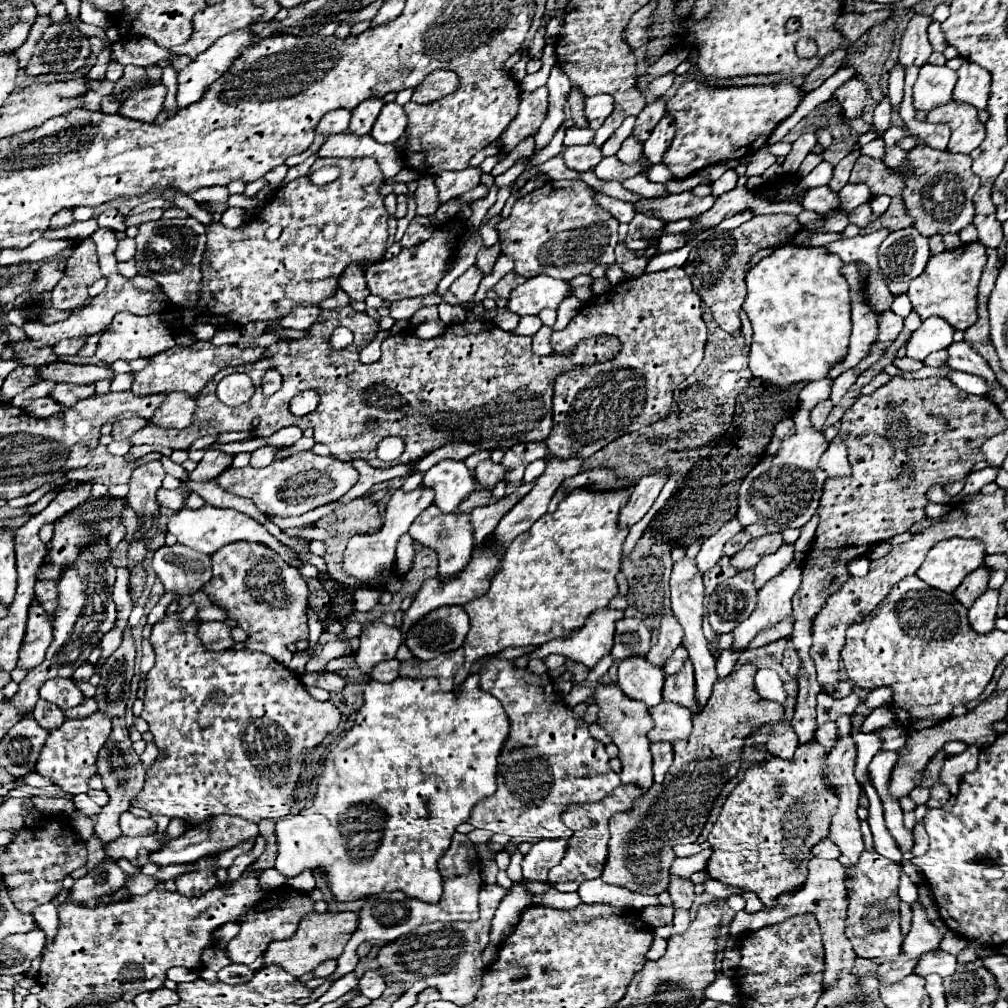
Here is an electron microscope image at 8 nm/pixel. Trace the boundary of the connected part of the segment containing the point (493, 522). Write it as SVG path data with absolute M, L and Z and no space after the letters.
M522 484L518 486L516 492L512 492L510 496L498 500L496 504L490 506L478 506L470 512L470 522L472 522L472 530L474 530L474 542L480 544L484 542L484 538L488 534L492 534L492 530L498 526L498 522L502 520L502 516L518 502L522 500L528 492L532 490L532 484Z

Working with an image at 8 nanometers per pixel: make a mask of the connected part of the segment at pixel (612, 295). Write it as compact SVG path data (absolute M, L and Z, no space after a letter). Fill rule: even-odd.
M668 268L668 270L660 270L660 272L652 272L652 274L642 274L638 278L632 278L632 280L624 280L622 284L614 286L612 290L600 294L600 296L592 296L588 302L592 304L584 304L582 310L570 320L570 324L560 330L560 332L554 332L552 334L552 348L554 350L572 350L580 340L586 340L586 338L592 338L592 336L598 336L598 334L614 334L620 342L622 342L622 354L612 360L612 366L596 366L596 368L590 368L590 370L570 370L566 374L560 374L556 378L556 384L554 384L554 426L552 426L552 432L550 436L546 438L546 446L550 450L550 456L556 456L556 458L590 458L594 452L598 452L600 448L604 448L608 442L616 440L620 434L628 434L628 432L634 432L634 430L640 430L644 426L650 426L654 422L660 422L668 412L670 412L670 404L672 404L672 392L674 388L686 380L694 370L696 366L702 362L702 354L704 354L704 344L706 344L706 324L702 320L702 308L700 308L700 298L696 298L694 290L692 290L692 284L690 284L690 278L688 274L684 272L684 268Z

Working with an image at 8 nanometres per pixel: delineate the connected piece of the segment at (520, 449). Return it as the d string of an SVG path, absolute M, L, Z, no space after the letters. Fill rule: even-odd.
M530 442L524 446L512 446L504 454L504 468L506 468L506 482L508 484L520 484L524 476L524 468L540 458L546 458L548 450L544 450L544 442Z

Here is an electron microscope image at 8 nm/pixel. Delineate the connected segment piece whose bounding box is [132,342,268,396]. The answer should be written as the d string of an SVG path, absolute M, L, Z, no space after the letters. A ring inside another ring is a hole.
M194 342L192 346L178 346L176 350L166 350L160 352L156 356L152 356L150 364L140 370L134 372L134 380L132 380L132 392L138 394L170 394L170 392L186 392L190 396L200 394L206 384L214 378L216 372L224 370L224 368L234 368L234 366L248 366L254 364L262 358L266 358L266 348L262 346L254 346L254 348L240 348L240 346L212 346L210 342ZM144 380L152 386L152 388L144 388Z

